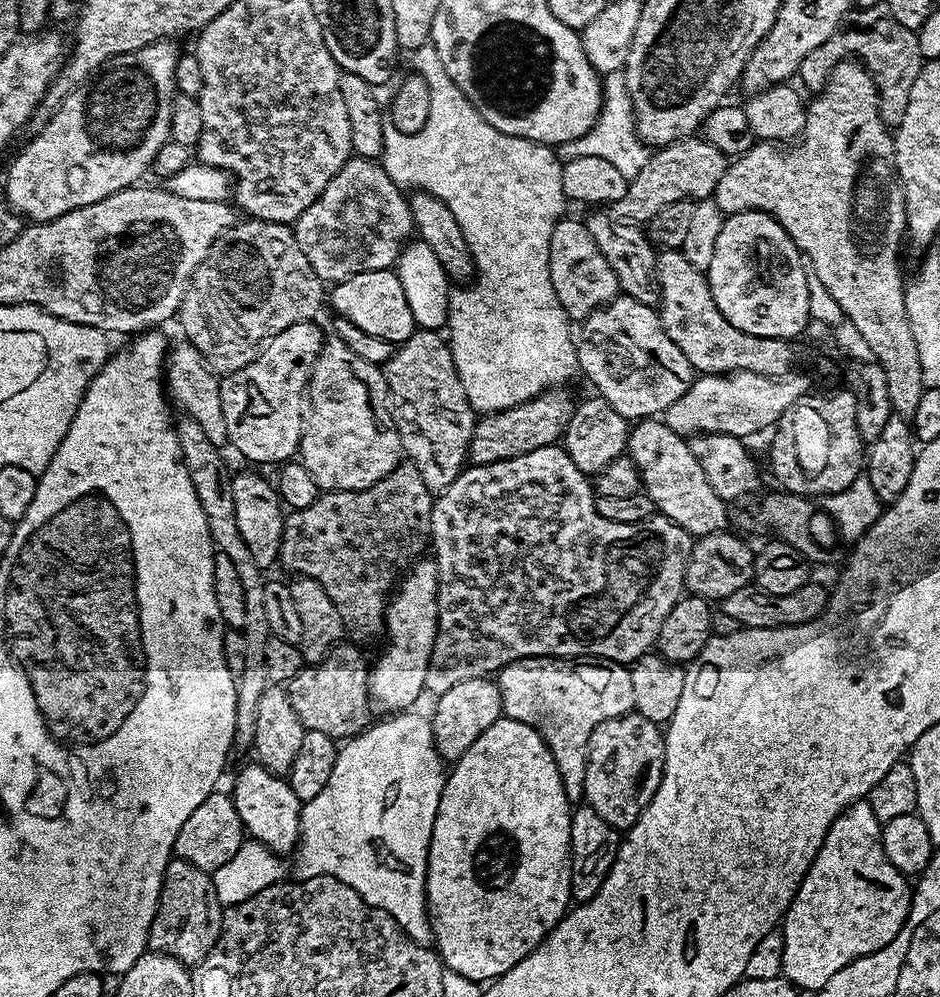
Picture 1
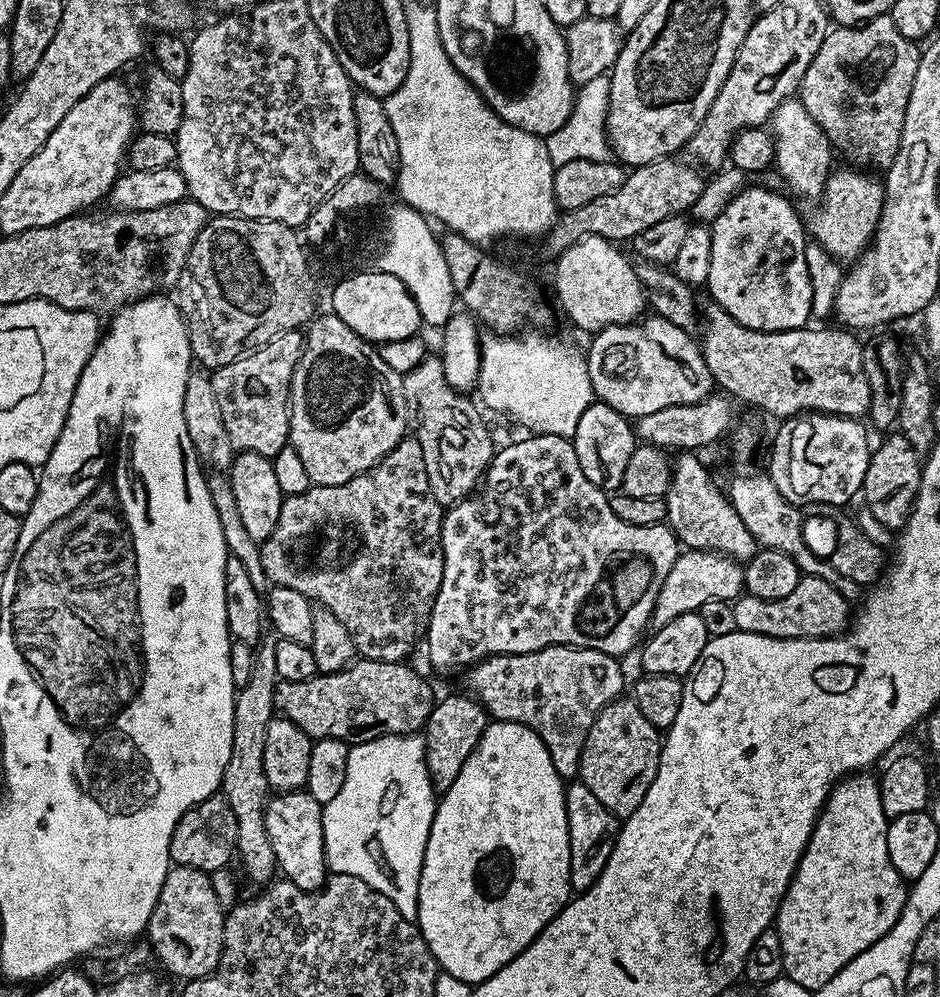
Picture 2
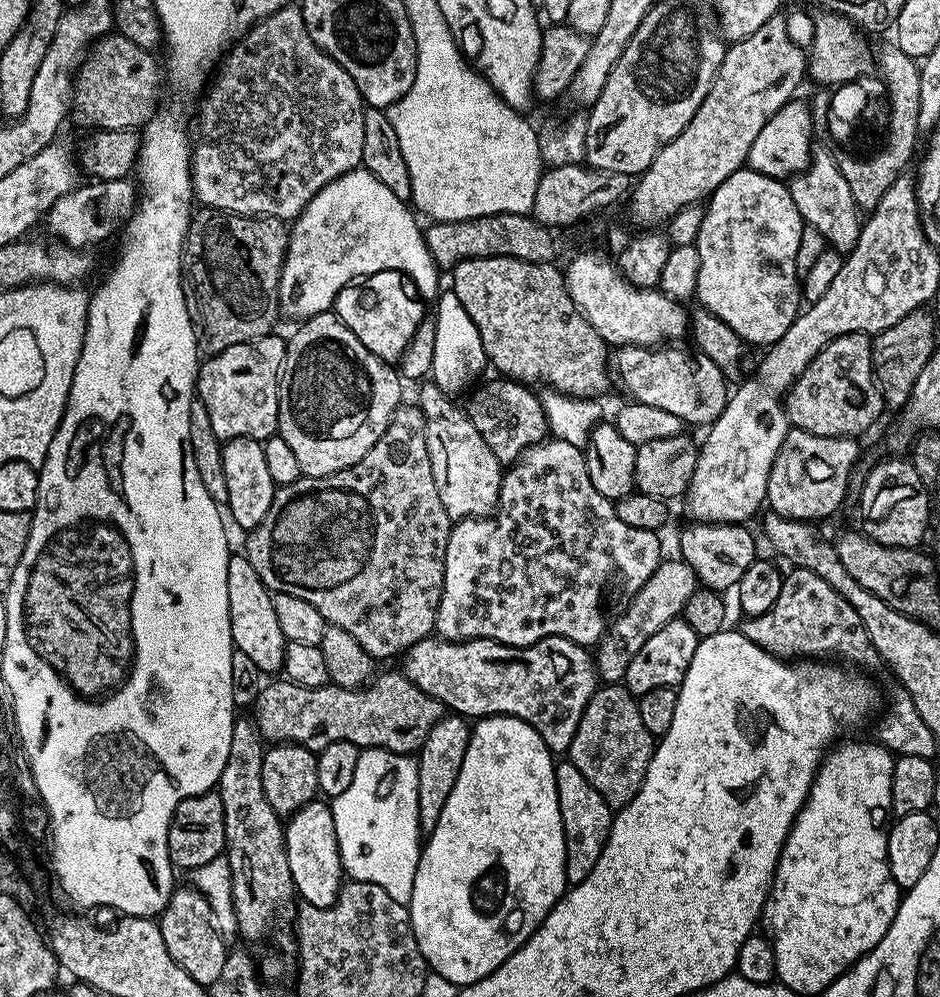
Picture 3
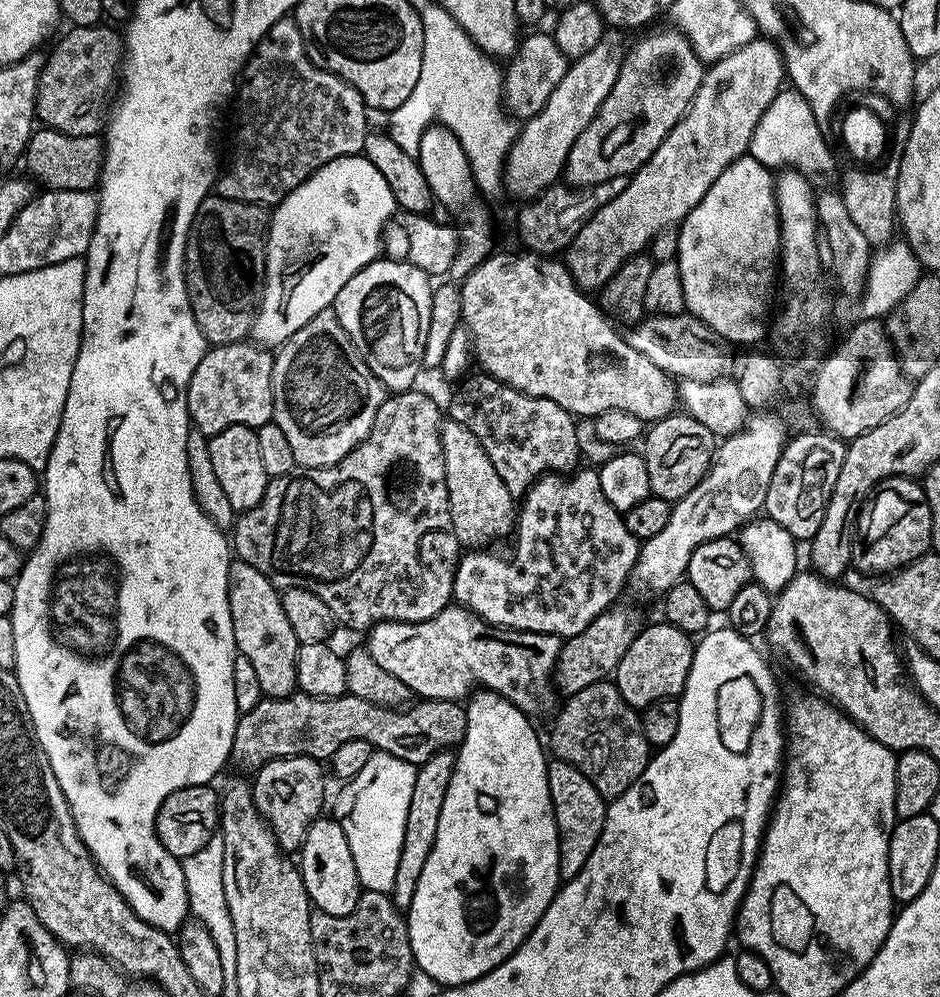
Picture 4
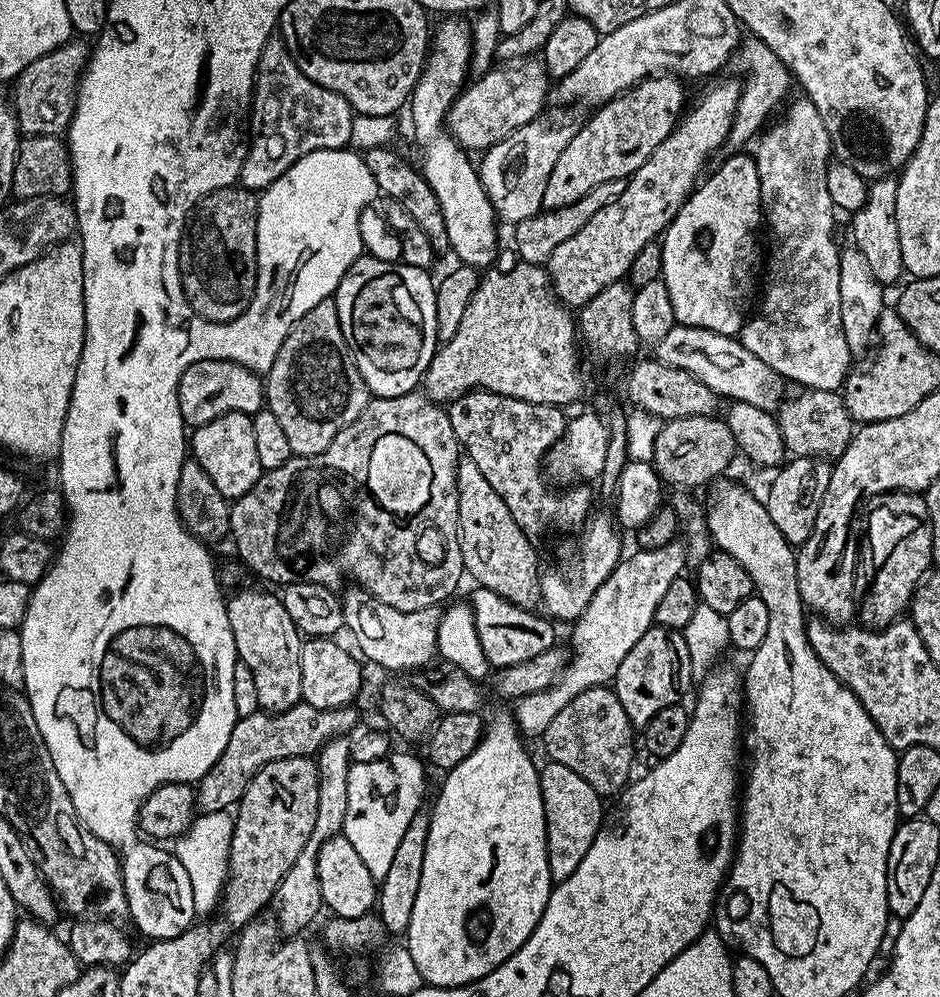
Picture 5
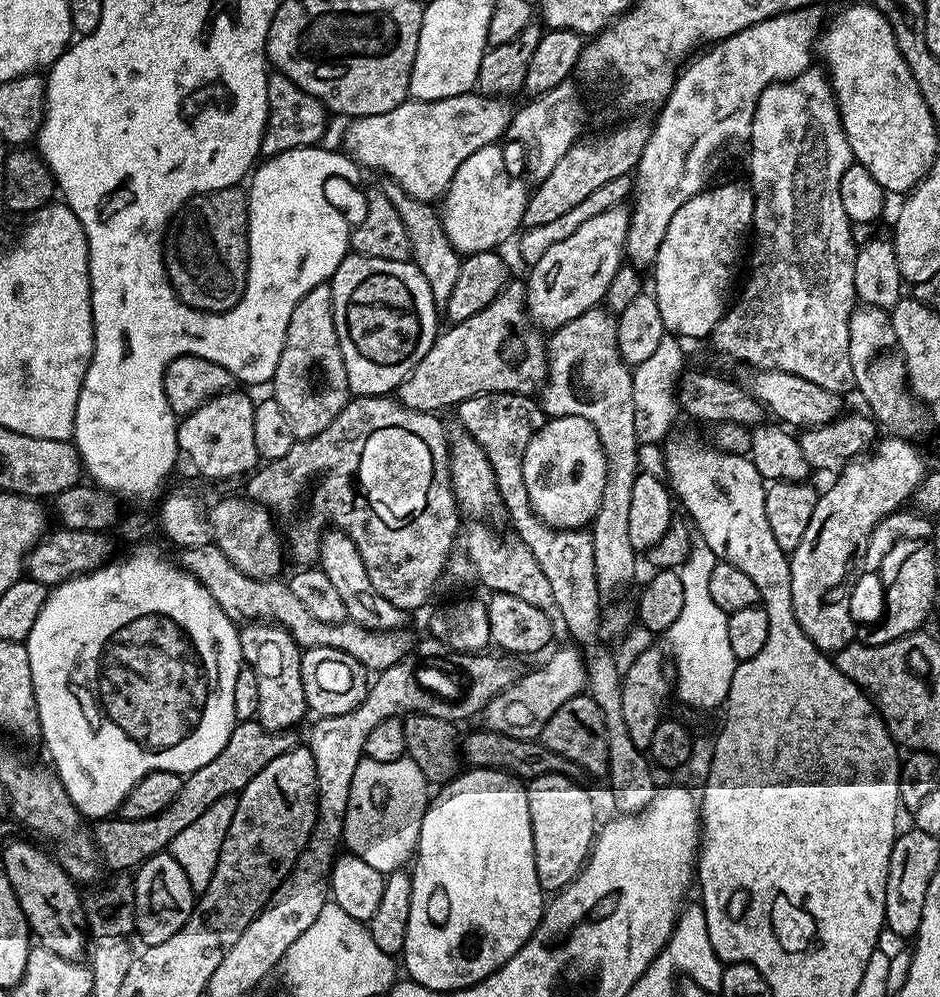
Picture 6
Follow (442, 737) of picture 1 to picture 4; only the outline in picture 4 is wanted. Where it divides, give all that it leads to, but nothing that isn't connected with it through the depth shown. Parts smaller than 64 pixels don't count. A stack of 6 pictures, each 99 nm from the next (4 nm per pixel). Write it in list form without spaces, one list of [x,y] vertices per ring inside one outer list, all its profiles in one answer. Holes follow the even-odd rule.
[[[436,752],[419,765],[414,778],[414,791],[410,794],[410,811],[406,813],[406,834],[402,834],[402,855],[398,858],[398,871],[394,874],[391,898],[394,906],[406,910],[414,902],[414,890],[418,890],[418,878],[422,878],[422,866],[430,858],[434,838],[438,838],[438,818],[442,818],[442,802],[446,802],[446,790],[450,790],[450,778],[454,778],[456,752]]]

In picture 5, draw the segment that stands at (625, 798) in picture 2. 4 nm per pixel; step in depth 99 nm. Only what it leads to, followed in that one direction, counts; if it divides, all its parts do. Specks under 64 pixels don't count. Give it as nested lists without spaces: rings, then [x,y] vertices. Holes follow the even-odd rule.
[[[605,686],[587,688],[578,694],[578,698],[574,698],[574,702],[569,702],[550,721],[550,726],[546,726],[542,743],[551,763],[570,766],[574,774],[586,778],[586,782],[594,786],[599,796],[608,798],[623,792],[633,775],[632,763],[636,760],[638,740],[632,735],[634,729],[630,718],[626,718],[626,710],[622,710],[622,702],[618,702],[611,687]]]

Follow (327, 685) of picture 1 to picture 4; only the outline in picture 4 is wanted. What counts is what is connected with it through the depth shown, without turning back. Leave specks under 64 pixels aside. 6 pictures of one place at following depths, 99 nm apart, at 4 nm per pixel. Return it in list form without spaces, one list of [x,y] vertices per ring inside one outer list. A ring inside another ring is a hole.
[[[295,691],[290,696],[282,698],[267,697],[254,706],[254,710],[243,713],[236,721],[236,733],[232,743],[231,763],[240,768],[259,770],[271,760],[282,756],[309,756],[315,760],[327,761],[342,746],[342,742],[361,740],[366,742],[376,752],[385,752],[394,758],[402,758],[414,765],[422,765],[436,752],[455,749],[464,740],[466,734],[465,705],[455,700],[417,699],[407,706],[399,708],[383,708],[374,706],[374,702],[366,702],[357,696],[307,696],[305,692]]]

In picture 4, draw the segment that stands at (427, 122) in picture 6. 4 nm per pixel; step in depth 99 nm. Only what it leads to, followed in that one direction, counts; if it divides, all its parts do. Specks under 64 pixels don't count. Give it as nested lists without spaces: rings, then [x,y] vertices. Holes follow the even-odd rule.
[[[540,30],[529,31],[532,33],[528,37],[525,35],[519,41],[516,51],[507,61],[507,64],[509,63],[508,68],[506,64],[503,69],[503,105],[520,122],[528,120],[532,116],[537,116],[542,110],[542,106],[546,106],[550,94],[554,94],[554,86],[558,86],[558,82],[562,82],[570,63],[568,57],[562,54],[562,50],[558,50],[555,35],[548,33],[547,36],[544,32],[536,31]]]

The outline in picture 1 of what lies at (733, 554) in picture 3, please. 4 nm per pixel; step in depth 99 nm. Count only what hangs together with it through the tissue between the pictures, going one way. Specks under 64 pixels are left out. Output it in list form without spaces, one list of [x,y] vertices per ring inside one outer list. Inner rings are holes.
[[[645,418],[633,423],[628,434],[626,452],[640,473],[643,491],[647,492],[649,498],[656,504],[659,515],[672,520],[678,526],[682,526],[682,530],[686,530],[693,538],[722,532],[729,527],[729,505],[714,490],[714,486],[710,486],[710,481],[707,480],[702,466],[698,466],[698,458],[694,458],[694,450],[690,450],[688,440],[678,435],[674,430],[670,430],[664,424],[663,419]]]

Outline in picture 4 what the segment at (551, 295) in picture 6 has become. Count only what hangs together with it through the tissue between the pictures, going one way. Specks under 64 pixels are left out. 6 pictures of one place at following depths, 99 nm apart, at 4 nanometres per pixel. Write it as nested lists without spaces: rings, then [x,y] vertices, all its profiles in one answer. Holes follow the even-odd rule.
[[[767,38],[751,40],[726,58],[709,63],[684,117],[666,134],[652,157],[632,173],[626,190],[595,212],[567,249],[568,272],[576,285],[585,290],[603,289],[626,260],[641,255],[651,245],[658,230],[686,219],[706,198],[706,190],[718,182],[718,174],[748,152],[754,126],[785,84],[784,57]]]

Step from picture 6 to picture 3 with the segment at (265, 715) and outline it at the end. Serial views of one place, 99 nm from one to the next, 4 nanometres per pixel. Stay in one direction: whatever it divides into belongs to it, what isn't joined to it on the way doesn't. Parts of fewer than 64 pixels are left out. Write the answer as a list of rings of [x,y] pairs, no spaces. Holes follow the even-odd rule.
[[[229,555],[226,570],[226,586],[230,602],[230,630],[235,651],[247,654],[265,674],[279,673],[284,667],[284,649],[286,641],[282,634],[282,626],[274,614],[272,593],[262,582],[258,570],[250,566],[247,555]]]

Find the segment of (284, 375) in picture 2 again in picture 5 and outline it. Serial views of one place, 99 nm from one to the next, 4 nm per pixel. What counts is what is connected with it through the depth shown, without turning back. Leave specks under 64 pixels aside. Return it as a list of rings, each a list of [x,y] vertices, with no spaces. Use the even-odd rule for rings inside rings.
[[[229,360],[194,362],[180,379],[178,410],[185,425],[193,429],[201,428],[206,422],[214,422],[214,418],[231,412],[252,416],[265,407],[264,386],[265,381],[257,373],[238,362]]]

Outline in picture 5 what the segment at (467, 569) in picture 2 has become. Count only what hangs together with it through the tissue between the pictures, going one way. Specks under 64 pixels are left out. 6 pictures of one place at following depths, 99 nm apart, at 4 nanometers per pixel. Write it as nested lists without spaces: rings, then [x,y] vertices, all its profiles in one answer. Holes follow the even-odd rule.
[[[593,515],[579,533],[581,536],[576,548],[566,549],[564,557],[553,568],[545,567],[541,571],[538,600],[544,603],[543,611],[553,621],[575,622],[582,614],[582,610],[590,606],[590,598],[594,598],[594,590],[598,590],[598,586],[602,586],[602,582],[610,578],[614,566],[620,563],[622,551],[620,552],[619,534],[621,533],[609,517],[608,520],[604,516]]]

